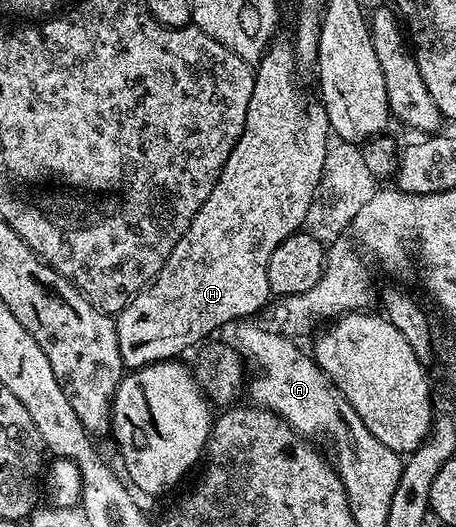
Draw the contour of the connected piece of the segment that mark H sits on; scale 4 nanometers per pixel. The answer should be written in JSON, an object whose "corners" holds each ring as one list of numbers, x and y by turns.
{"corners":[[273,42,255,64,256,80,254,93,250,93,250,109,246,109,246,125,234,149,230,149,230,157,226,157,210,197,206,197,178,245,170,249,170,257,166,257,160,272,115,316,118,349,125,368,175,360,195,343,203,344,203,339,219,327,256,317,268,299,273,298,268,276,270,257,274,257,274,249,286,237,305,226,307,210,320,190,330,134,323,103,308,103,303,89,296,84,296,71,298,60,291,42]]}

